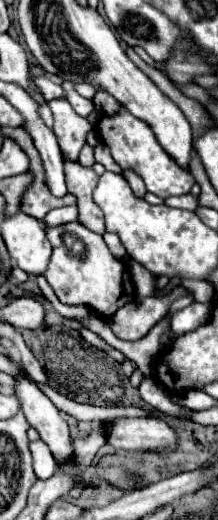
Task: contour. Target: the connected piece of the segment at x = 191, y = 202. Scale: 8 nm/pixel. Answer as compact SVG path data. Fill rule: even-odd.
M190 193L188 195L180 195L180 197L168 197L164 201L168 207L176 207L176 209L188 209L188 211L194 211L198 207L198 199L192 197Z

